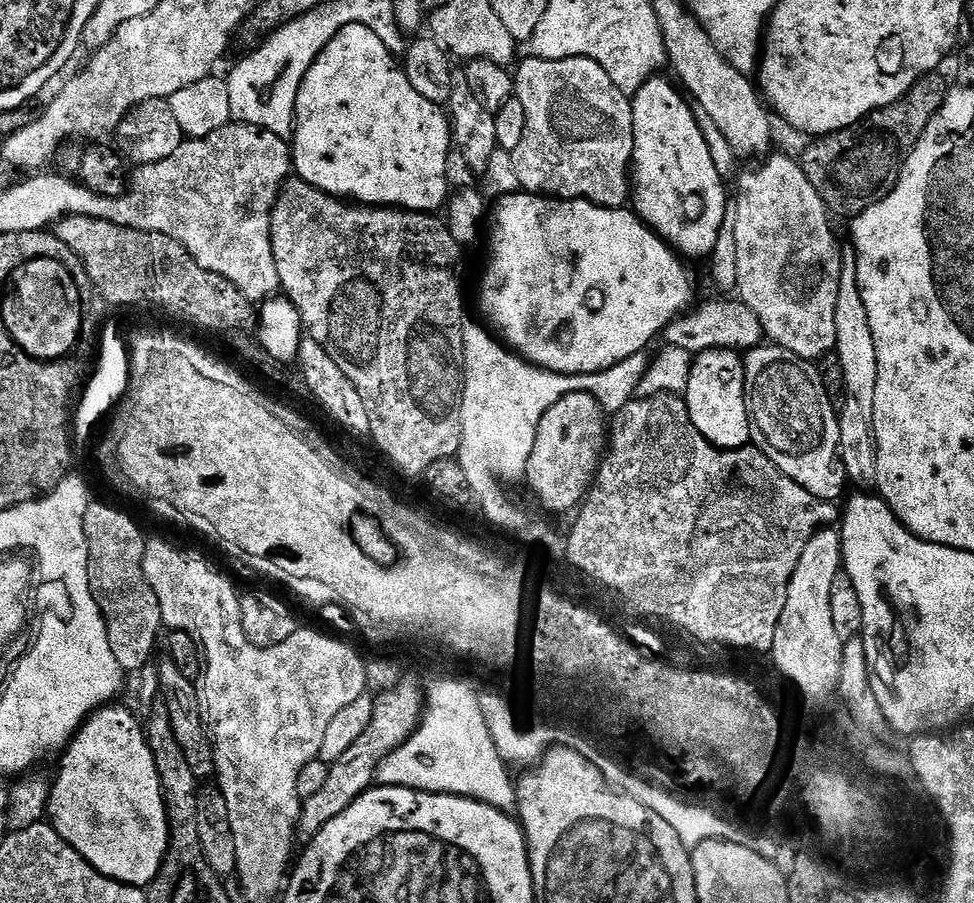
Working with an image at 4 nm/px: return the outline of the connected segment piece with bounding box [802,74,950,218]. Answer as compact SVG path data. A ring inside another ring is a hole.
M940 74L921 78L902 98L863 116L854 126L813 139L804 152L802 167L806 178L818 190L829 213L855 218L887 196L900 178L909 154L922 138L926 126L938 114L950 91Z

